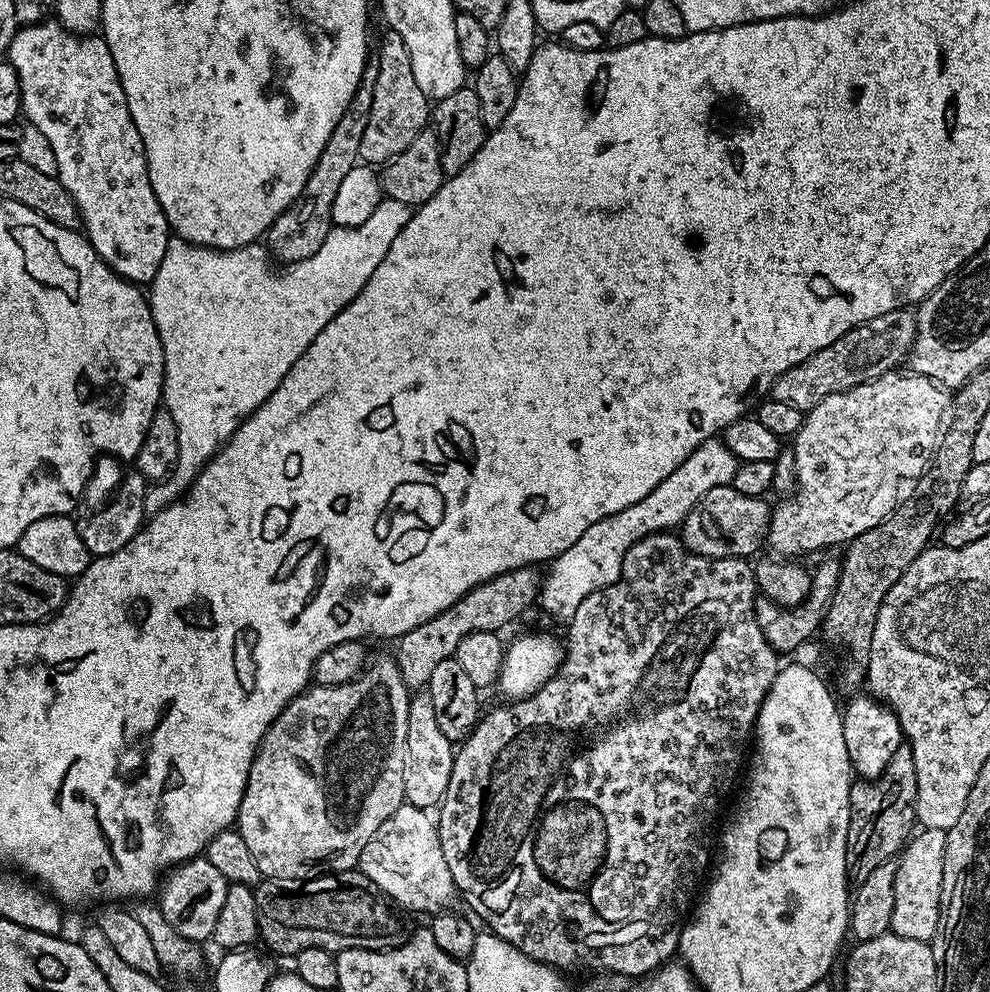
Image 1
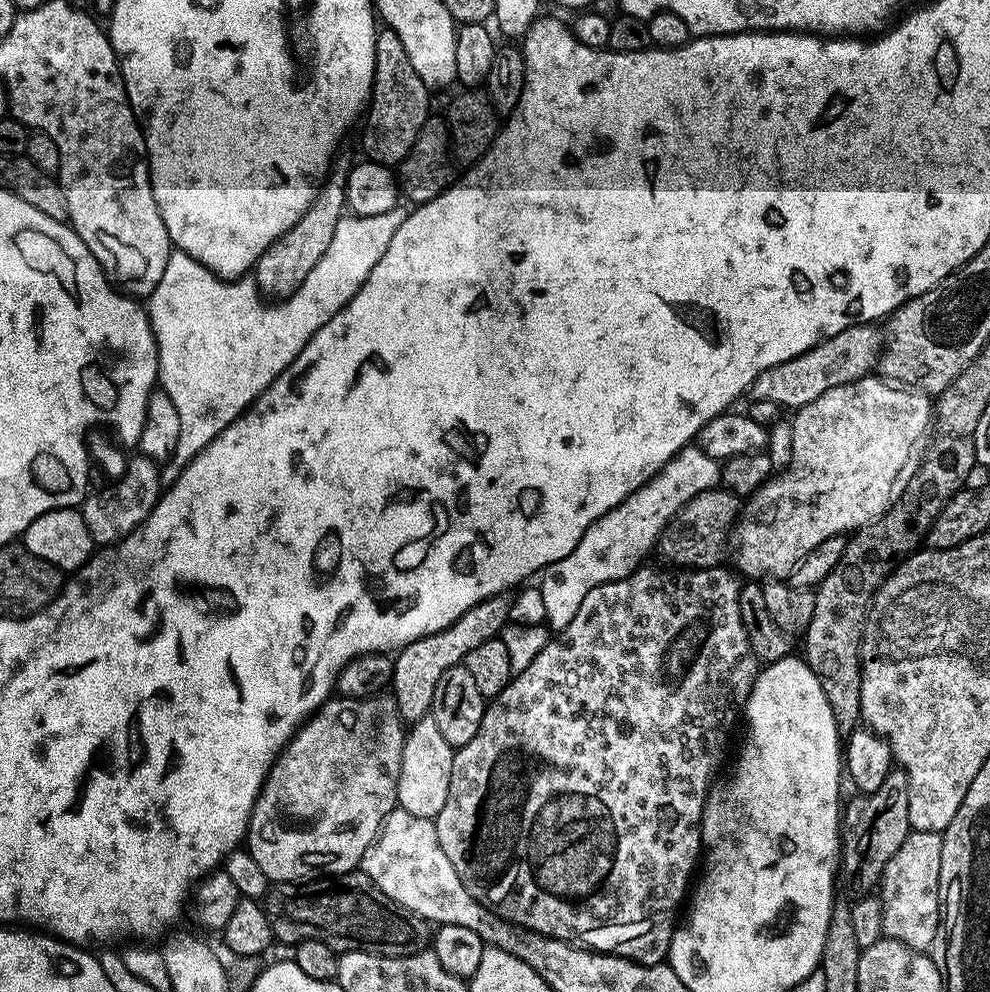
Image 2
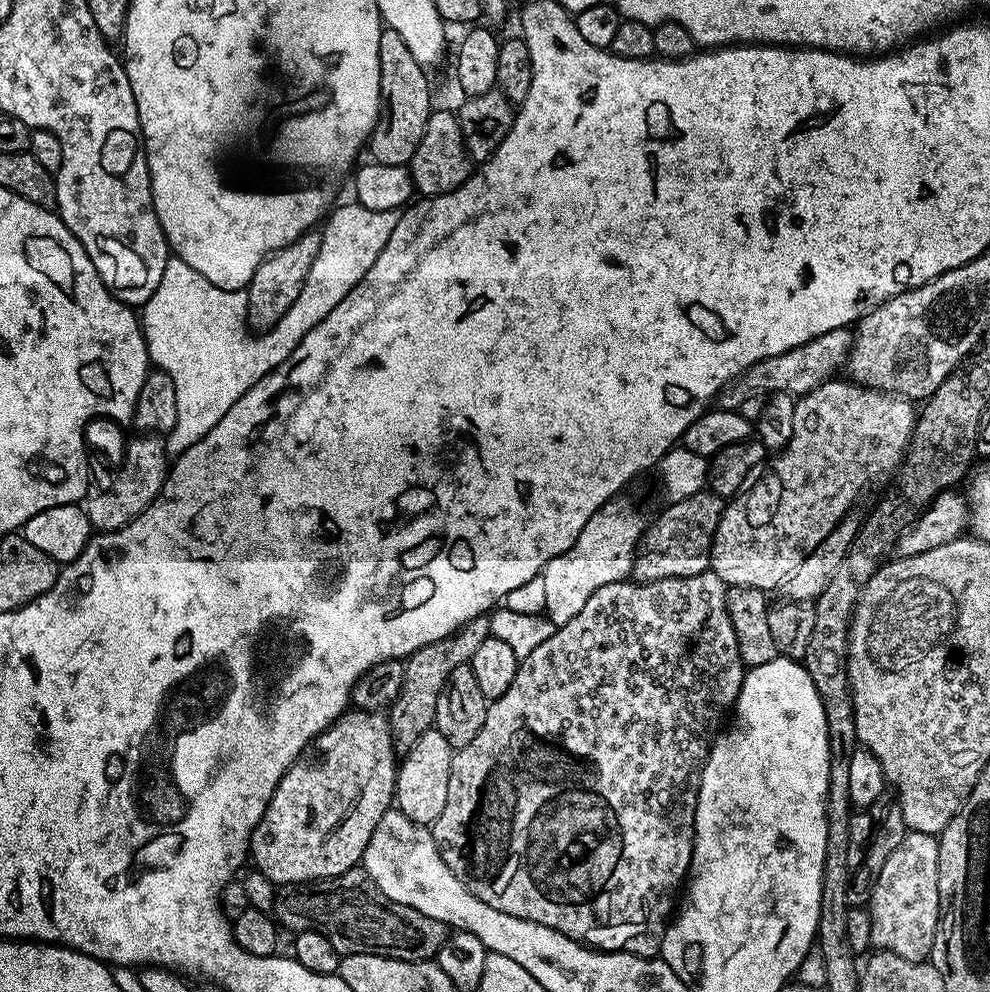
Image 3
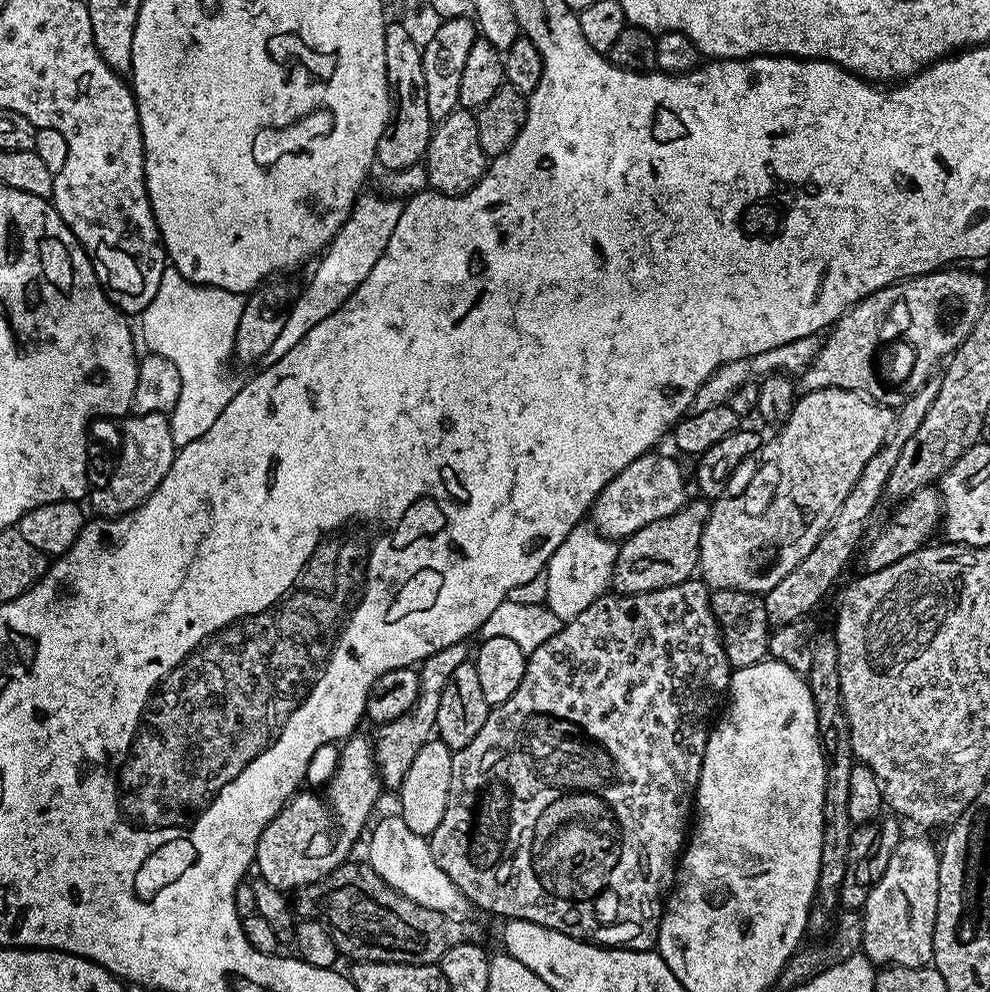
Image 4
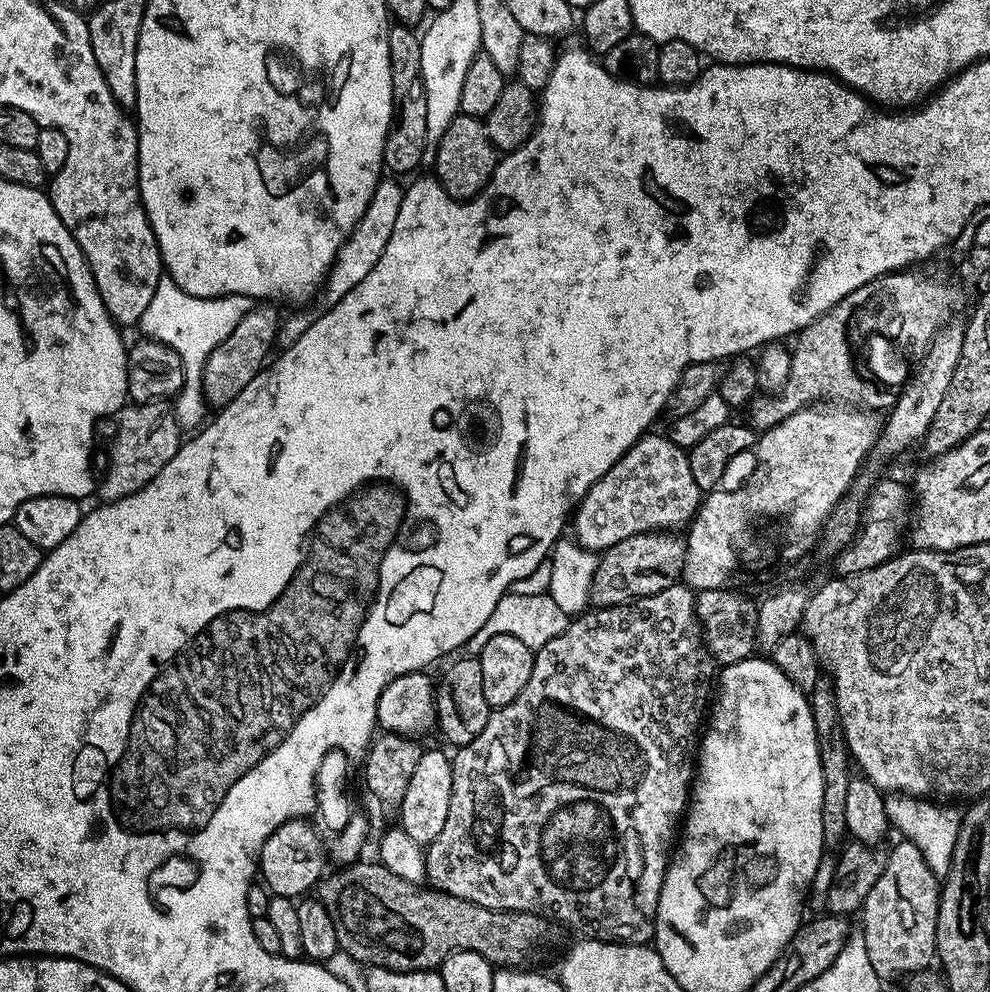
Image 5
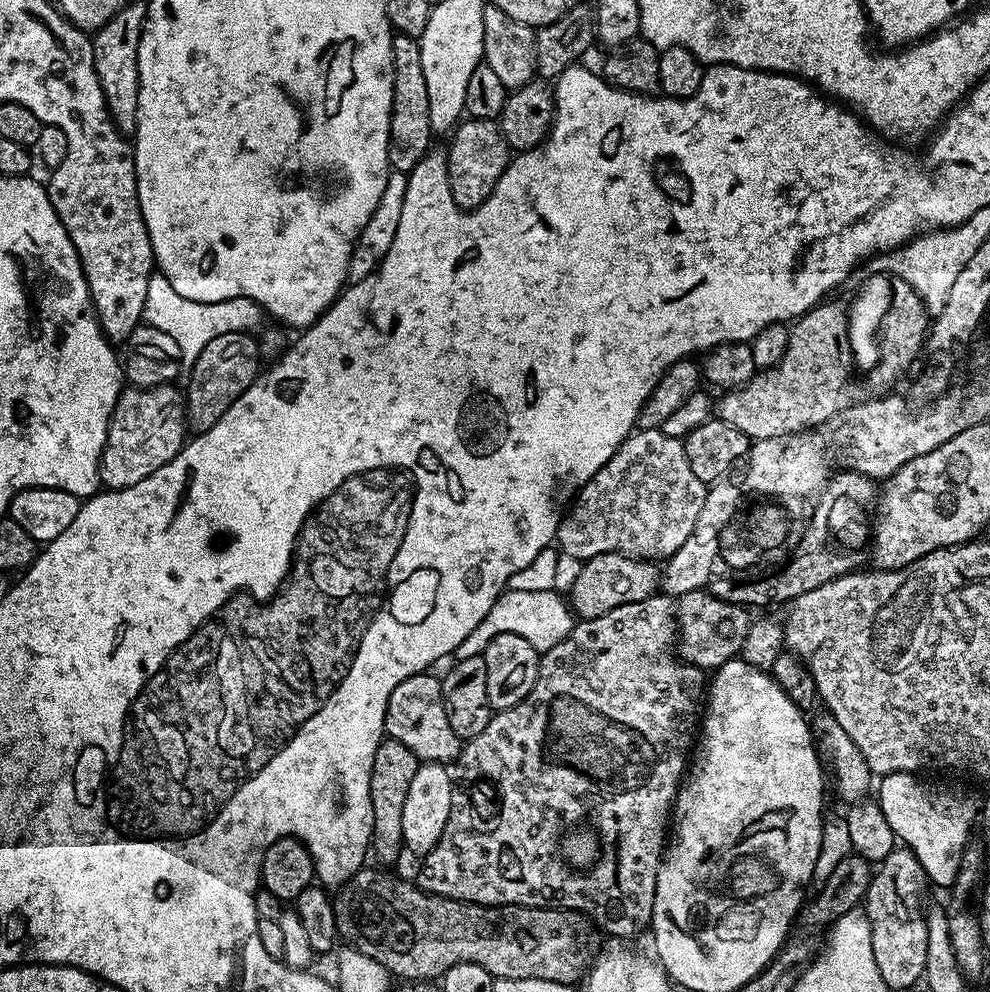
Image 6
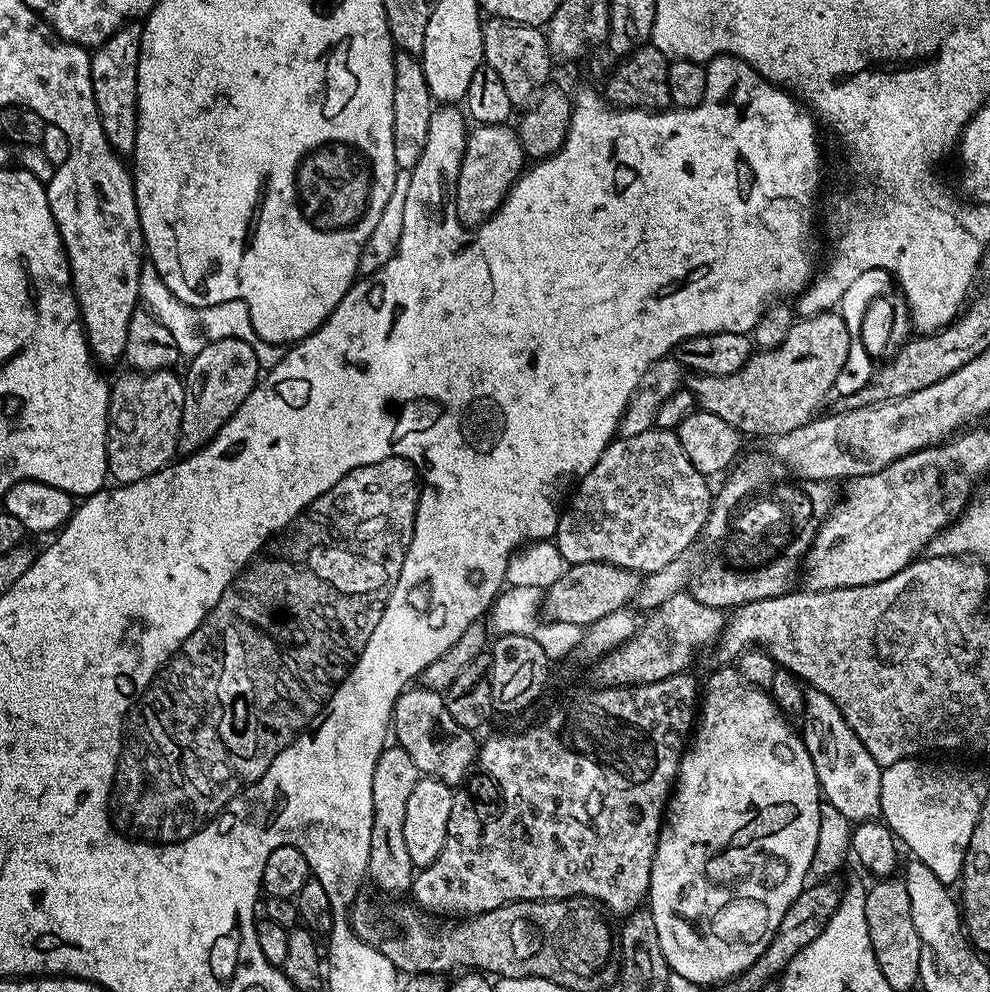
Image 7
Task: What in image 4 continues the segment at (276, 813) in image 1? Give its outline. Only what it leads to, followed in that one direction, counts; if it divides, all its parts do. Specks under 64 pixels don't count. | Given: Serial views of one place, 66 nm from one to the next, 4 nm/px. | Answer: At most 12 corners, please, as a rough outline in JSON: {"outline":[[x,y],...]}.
{"outline":[[343,741],[331,810],[301,790],[260,832],[281,890],[345,863],[382,793],[373,741]]}

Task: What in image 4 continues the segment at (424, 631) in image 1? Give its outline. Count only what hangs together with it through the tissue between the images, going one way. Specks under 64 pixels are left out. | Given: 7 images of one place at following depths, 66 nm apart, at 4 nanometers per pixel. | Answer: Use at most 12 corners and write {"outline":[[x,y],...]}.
{"outline":[[470,648],[423,657],[409,712],[379,725],[374,751],[385,789],[403,786],[433,739],[438,702]]}

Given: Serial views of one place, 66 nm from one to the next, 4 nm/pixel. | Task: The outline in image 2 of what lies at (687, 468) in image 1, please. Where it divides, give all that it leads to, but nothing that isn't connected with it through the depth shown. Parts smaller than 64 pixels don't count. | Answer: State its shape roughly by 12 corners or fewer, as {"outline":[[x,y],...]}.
{"outline":[[677,448],[538,581],[547,627],[626,578],[719,461]]}

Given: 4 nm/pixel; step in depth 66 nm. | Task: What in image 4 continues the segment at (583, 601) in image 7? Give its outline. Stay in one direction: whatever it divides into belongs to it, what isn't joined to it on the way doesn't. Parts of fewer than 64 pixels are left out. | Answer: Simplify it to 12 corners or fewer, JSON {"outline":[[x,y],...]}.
{"outline":[[707,499],[621,541],[617,595],[668,589],[695,575]]}

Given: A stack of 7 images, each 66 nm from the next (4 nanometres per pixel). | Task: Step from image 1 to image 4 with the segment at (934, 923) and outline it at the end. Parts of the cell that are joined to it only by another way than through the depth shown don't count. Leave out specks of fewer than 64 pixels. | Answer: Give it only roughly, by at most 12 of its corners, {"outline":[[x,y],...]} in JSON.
{"outline":[[905,835],[862,909],[873,965],[932,964],[937,845]]}

